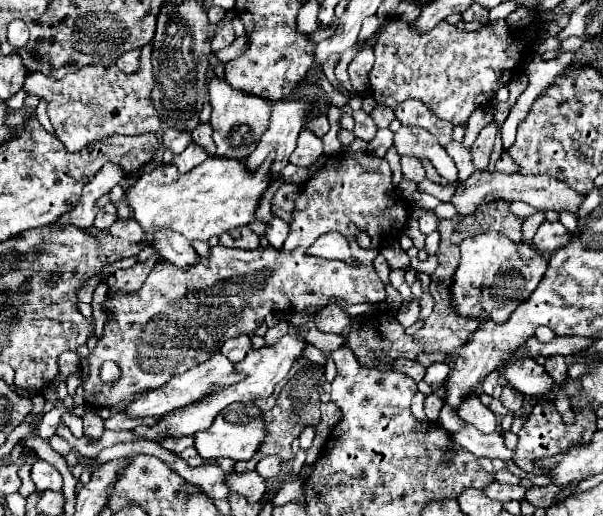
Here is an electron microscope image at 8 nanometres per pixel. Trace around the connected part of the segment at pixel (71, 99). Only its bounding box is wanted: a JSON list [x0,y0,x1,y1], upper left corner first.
[23,43,161,151]

